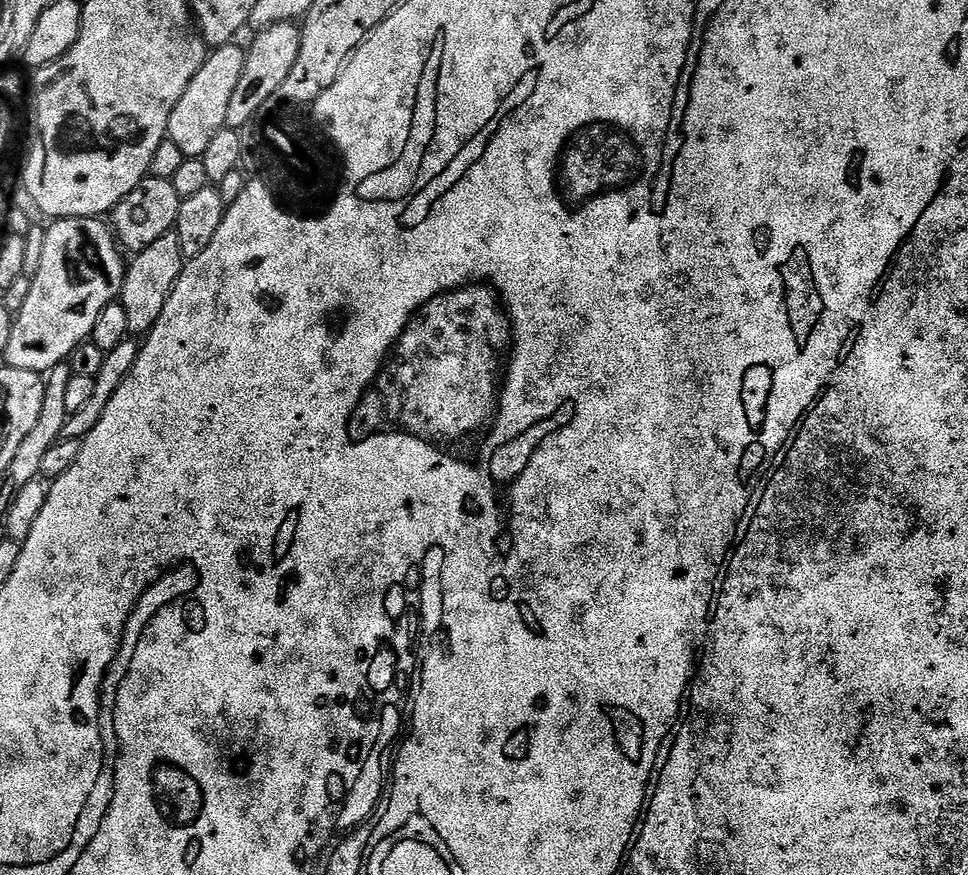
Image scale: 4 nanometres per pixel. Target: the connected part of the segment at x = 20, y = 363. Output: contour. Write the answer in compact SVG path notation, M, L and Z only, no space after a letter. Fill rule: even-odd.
M75 216L49 223L46 243L42 246L42 263L31 277L32 285L26 303L20 312L15 313L10 342L2 353L3 363L9 368L41 374L47 374L54 366L65 363L74 349L91 337L94 322L98 322L98 314L102 314L102 310L106 310L106 306L113 304L119 297L126 271L126 260L123 258L111 227L103 219Z

